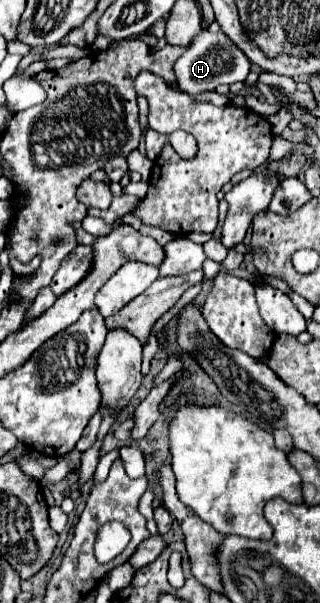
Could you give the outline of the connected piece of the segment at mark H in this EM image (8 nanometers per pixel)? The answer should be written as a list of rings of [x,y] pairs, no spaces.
[[[203,30],[193,38],[189,44],[189,50],[177,60],[175,64],[175,76],[179,82],[179,88],[187,94],[199,94],[205,90],[215,90],[219,84],[233,84],[233,82],[245,82],[249,74],[249,58],[237,50],[237,46],[219,30],[219,32],[209,32]]]

